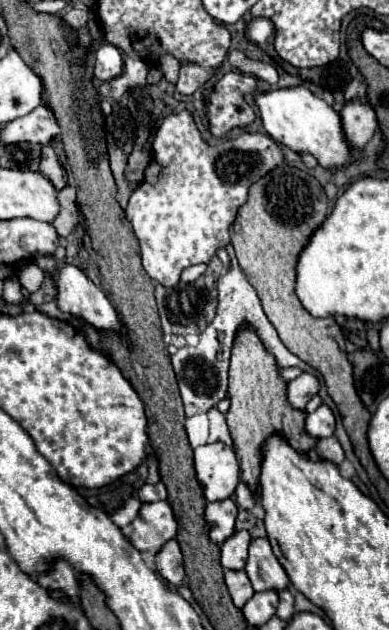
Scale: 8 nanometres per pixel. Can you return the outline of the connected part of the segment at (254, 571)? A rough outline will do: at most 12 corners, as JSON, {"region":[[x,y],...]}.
{"region":[[266,538],[250,542],[244,570],[256,592],[284,590],[288,574]]}

